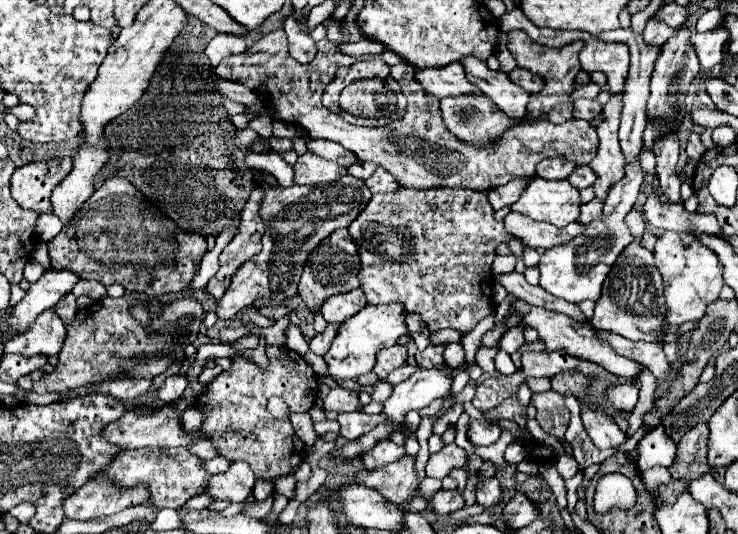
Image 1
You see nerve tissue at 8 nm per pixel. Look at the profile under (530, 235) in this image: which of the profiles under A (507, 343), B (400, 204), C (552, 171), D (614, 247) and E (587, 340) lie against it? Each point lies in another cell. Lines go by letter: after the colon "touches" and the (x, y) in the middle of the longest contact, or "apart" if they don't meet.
A: apart
B: touches (507, 231)
C: apart
D: touches (565, 243)
E: apart

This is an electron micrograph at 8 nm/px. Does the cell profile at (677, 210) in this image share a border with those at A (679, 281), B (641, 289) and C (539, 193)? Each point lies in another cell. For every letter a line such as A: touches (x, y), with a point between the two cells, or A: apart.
A: touches (679, 231)
B: touches (644, 219)
C: apart

